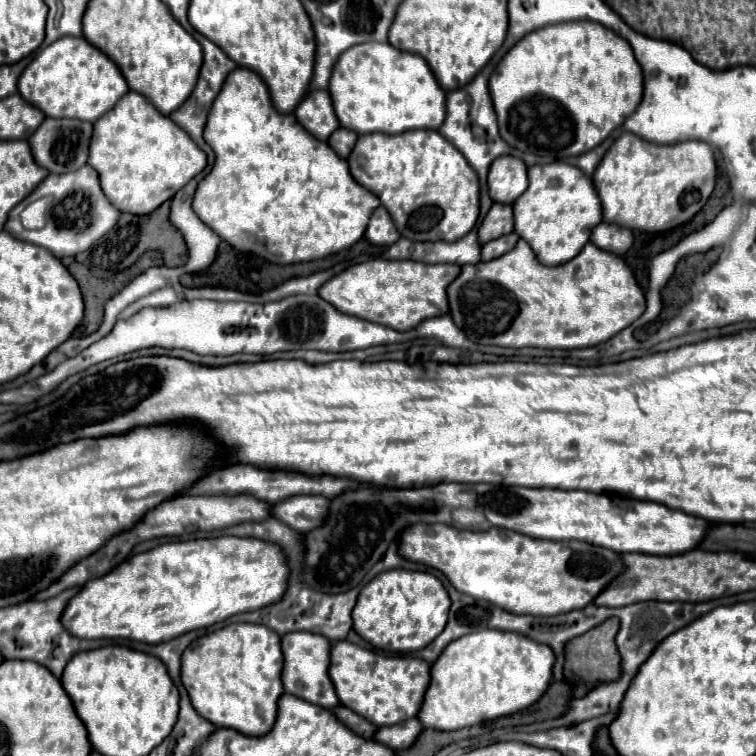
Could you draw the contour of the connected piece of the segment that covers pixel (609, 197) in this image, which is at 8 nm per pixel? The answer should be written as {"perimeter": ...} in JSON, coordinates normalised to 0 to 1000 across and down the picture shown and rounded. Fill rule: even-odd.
{"perimeter":[[[827,175],[800,201],[784,230],[784,243],[798,272],[798,294],[851,307],[880,307],[885,302],[911,294],[933,272],[935,262],[946,249],[946,233],[948,222],[938,190],[925,190],[925,185],[919,185],[919,190],[872,193]]]}

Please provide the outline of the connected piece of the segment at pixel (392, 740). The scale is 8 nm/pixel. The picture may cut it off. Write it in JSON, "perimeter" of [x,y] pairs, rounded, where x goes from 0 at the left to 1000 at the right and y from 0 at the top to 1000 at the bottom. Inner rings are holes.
{"perimeter":[[[544,950],[544,952],[536,952],[530,958],[522,958],[522,960],[499,963],[493,976],[517,992],[533,992],[549,981],[549,976],[557,966],[560,966],[557,955],[552,950]]]}

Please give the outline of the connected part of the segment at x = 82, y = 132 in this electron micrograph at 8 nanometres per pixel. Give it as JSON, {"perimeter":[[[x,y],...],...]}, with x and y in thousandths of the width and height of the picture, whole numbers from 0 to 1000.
{"perimeter":[[[60,156],[57,164],[38,180],[38,193],[46,214],[65,225],[67,230],[86,230],[104,225],[115,217],[120,185],[120,161],[110,159],[81,159],[81,156]]]}

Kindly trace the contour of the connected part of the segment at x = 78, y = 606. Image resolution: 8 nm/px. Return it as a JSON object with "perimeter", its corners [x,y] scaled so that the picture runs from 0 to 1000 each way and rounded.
{"perimeter":[[[292,709],[221,717],[163,741],[139,762],[115,767],[89,796],[81,825],[110,847],[171,844],[213,852],[308,812],[361,799],[380,778],[380,759],[369,722],[348,714]]]}

